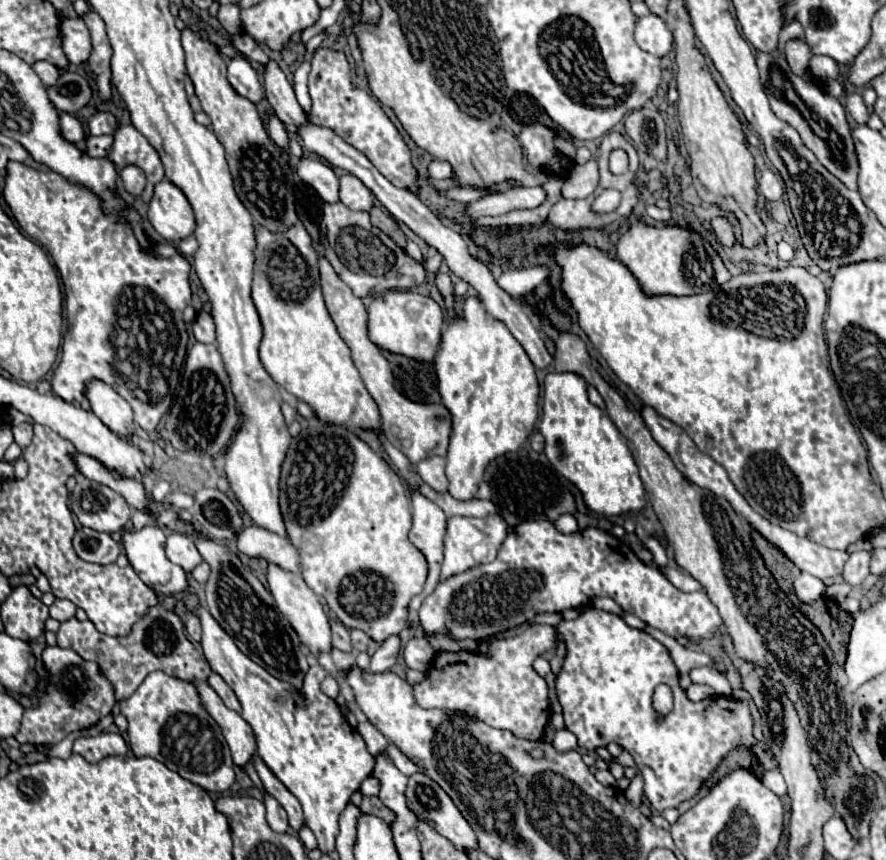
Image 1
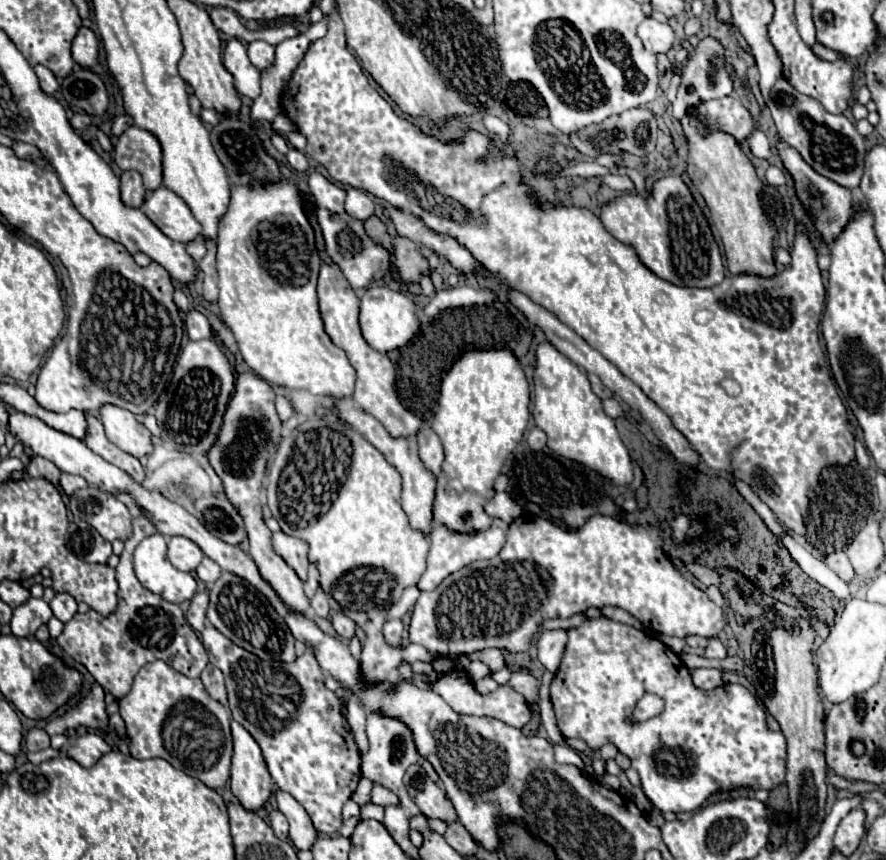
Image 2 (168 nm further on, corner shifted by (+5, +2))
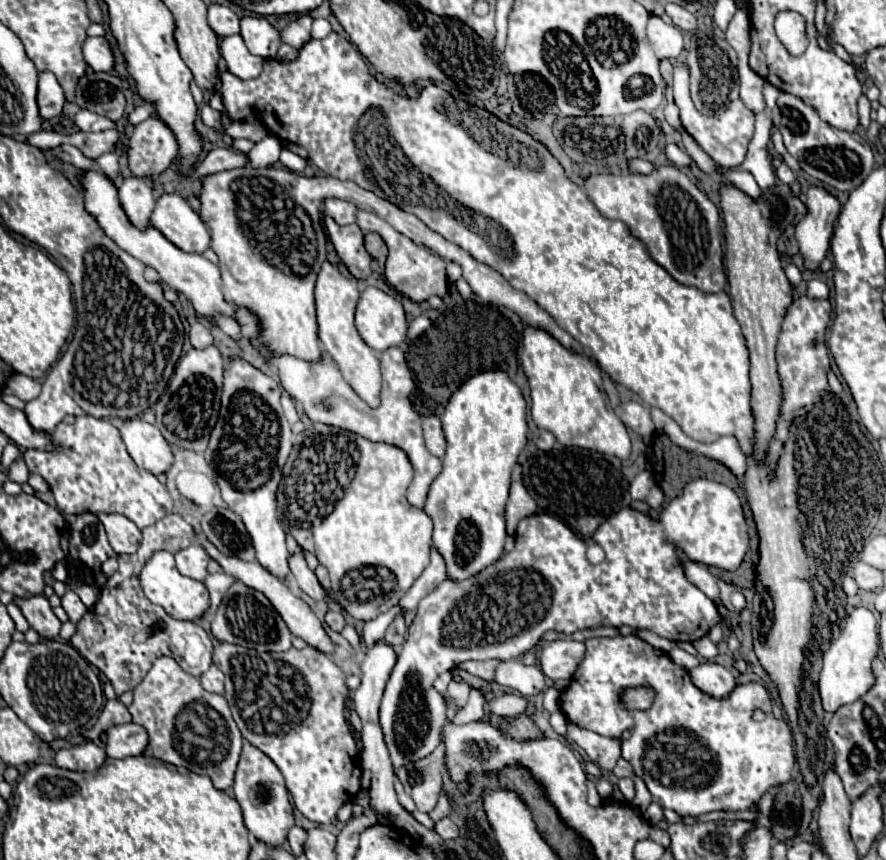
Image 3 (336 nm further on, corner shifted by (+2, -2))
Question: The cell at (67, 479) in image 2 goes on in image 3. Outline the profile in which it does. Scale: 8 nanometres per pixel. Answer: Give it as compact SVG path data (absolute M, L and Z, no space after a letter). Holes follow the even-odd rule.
M78 416L74 424L58 424L54 434L54 450L20 450L8 444L2 454L2 466L8 470L16 458L24 458L30 474L42 476L58 508L66 514L124 514L140 530L174 512L174 500L164 484L144 468L138 468L120 438L116 426L94 416Z

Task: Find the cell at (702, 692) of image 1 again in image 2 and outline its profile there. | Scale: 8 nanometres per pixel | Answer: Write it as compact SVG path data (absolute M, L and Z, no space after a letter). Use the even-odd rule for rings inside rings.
M697 668L693 672L693 684L699 690L713 690L723 684L721 680L721 670L711 670L711 668Z

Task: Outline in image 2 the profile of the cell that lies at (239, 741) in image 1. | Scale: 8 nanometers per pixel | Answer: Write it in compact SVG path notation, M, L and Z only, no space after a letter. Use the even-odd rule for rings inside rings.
M231 720L231 736L231 792L247 810L259 810L273 790L273 780L267 772L261 748L253 736L235 720Z

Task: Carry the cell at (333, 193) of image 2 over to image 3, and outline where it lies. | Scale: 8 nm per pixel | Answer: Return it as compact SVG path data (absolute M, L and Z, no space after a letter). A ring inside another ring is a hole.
M328 198L324 202L326 206L326 214L332 216L338 224L352 224L356 222L356 212L358 208L346 200L338 200L338 198Z

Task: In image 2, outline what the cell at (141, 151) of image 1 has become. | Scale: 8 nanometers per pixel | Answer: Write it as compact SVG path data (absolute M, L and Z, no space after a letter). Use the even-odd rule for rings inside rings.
M129 126L113 148L113 160L121 170L137 170L147 190L161 186L161 146L147 130Z

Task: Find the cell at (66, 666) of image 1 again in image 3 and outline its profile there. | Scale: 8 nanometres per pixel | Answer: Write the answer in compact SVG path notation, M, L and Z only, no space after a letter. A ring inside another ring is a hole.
M134 722L126 726L114 726L106 730L106 754L110 758L128 758L128 756L142 756L148 746L148 734L144 726Z

